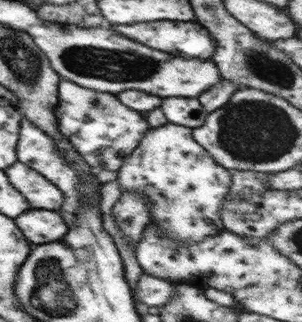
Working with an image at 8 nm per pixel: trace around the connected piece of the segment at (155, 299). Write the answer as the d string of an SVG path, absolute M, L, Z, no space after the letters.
M141 273L136 287L133 288L140 302L146 306L164 306L174 295L174 283L166 279L156 278L148 273Z

